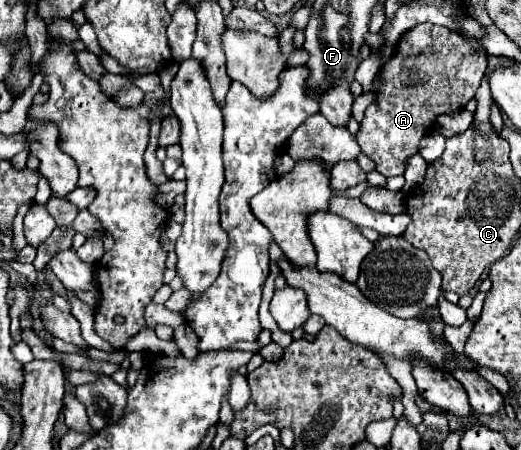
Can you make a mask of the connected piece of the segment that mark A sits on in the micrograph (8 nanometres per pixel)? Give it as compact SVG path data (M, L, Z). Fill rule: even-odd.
M421 23L409 31L409 35L425 35L425 39L433 41L427 41L427 49L423 53L415 53L411 45L401 45L395 59L385 63L383 71L378 73L377 101L367 107L355 135L361 151L373 159L375 169L385 177L405 173L407 159L417 153L421 137L433 129L435 117L463 109L475 95L487 69L487 55L473 49L467 39L447 27ZM407 57L417 65L415 71L401 67Z

